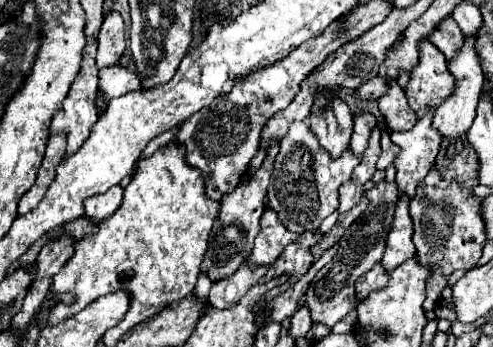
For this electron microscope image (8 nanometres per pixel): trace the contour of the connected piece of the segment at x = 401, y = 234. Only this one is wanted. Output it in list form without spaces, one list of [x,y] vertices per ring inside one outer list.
[[[402,196],[396,204],[394,222],[386,236],[386,250],[382,258],[382,266],[392,272],[398,264],[406,262],[416,254],[412,244],[412,218],[408,214],[408,198]]]

